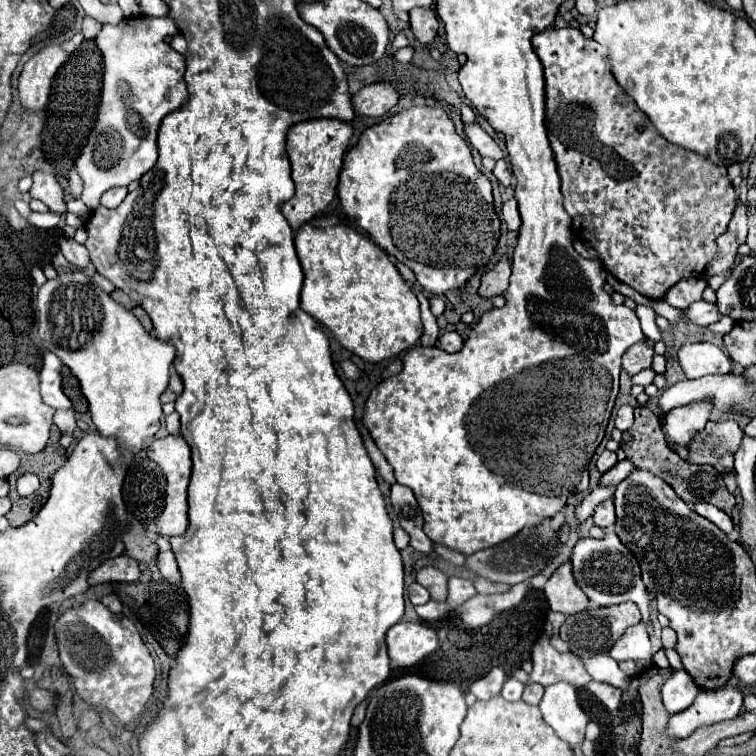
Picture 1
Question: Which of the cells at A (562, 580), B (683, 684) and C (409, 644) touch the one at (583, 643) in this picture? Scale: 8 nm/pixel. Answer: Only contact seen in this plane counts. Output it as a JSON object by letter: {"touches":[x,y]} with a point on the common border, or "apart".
{"A":{"touches":[578,612]},"B":"apart","C":"apart"}

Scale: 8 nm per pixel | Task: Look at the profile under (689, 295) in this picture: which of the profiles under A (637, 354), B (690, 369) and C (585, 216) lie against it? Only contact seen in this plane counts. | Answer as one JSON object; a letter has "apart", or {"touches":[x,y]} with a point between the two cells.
{"A":"apart","B":"apart","C":{"touches":[679,281]}}

